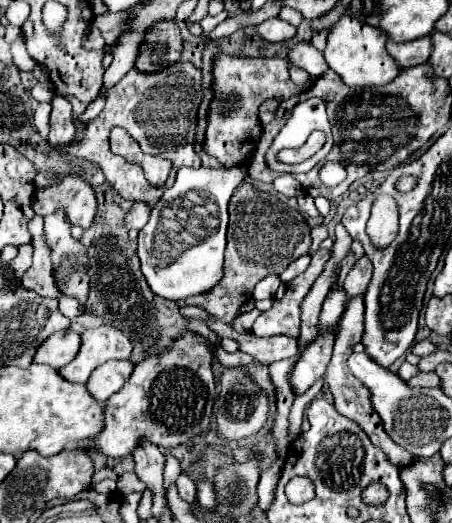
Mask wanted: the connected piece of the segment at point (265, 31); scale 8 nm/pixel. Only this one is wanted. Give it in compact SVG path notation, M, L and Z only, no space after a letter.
M270 18L258 26L258 34L268 42L284 42L296 36L296 28L280 18Z

